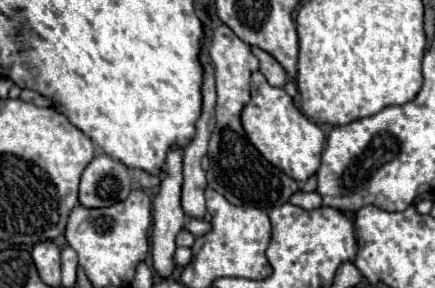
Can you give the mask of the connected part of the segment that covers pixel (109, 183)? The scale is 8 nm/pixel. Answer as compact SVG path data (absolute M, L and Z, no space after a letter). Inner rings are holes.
M109 155L95 157L81 175L79 203L87 209L101 209L125 201L131 191L129 171Z

